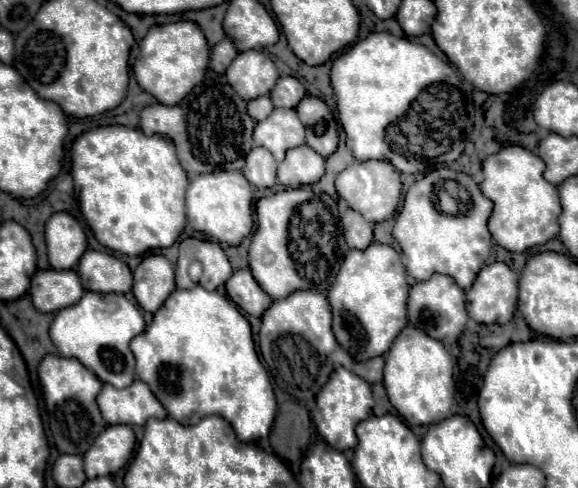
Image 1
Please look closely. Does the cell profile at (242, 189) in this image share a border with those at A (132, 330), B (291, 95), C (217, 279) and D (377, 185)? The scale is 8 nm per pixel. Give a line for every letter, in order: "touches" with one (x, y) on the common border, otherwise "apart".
A: apart
B: apart
C: touches (214, 241)
D: apart

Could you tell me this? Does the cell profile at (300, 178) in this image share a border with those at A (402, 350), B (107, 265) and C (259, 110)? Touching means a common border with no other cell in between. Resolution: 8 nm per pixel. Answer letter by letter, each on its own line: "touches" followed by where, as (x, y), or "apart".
A: apart
B: apart
C: apart

